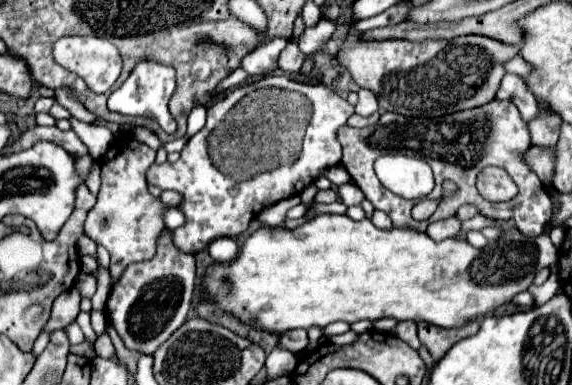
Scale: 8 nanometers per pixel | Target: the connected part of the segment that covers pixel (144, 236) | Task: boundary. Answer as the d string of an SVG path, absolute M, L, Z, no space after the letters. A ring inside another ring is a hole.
M123 136L113 140L103 156L101 190L97 194L97 204L87 214L83 234L91 240L99 240L99 244L109 250L111 276L115 282L129 264L155 256L155 240L165 228L163 214L171 206L151 196L145 182L145 172L155 162L155 154L155 150L137 142L133 136Z

